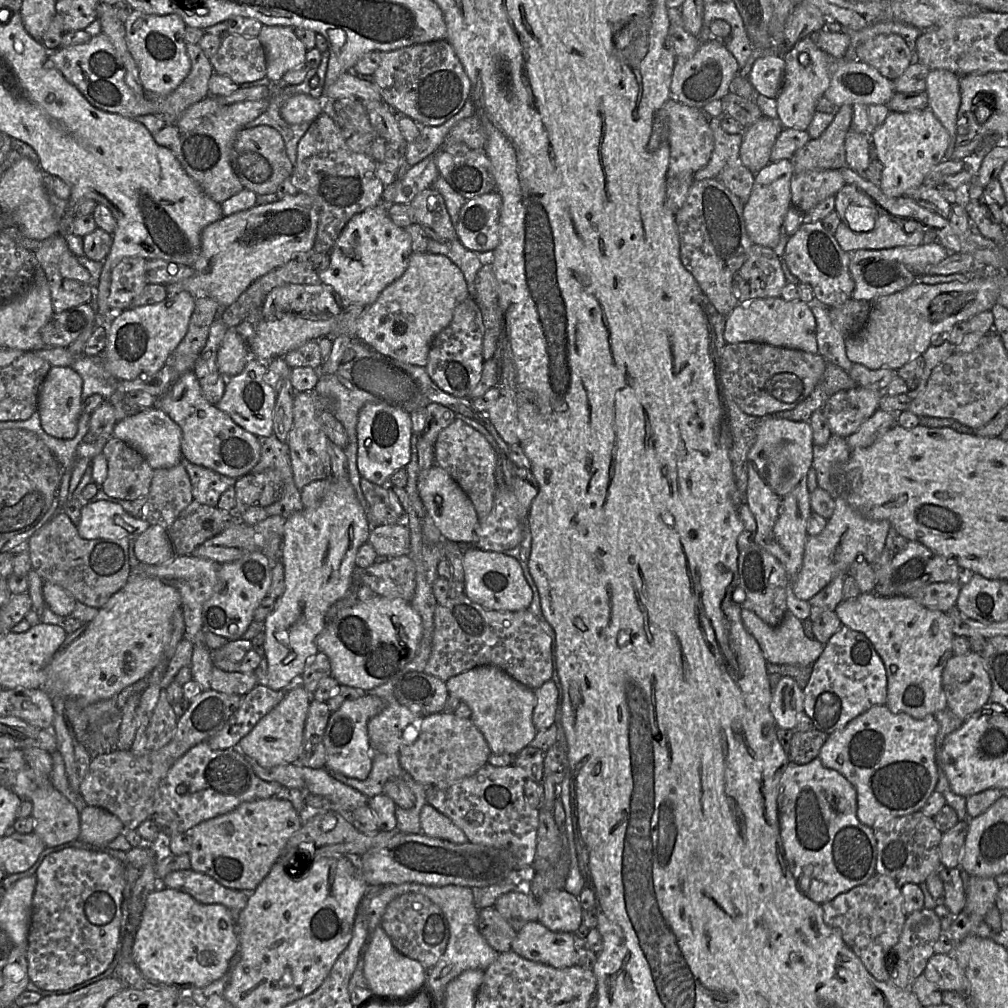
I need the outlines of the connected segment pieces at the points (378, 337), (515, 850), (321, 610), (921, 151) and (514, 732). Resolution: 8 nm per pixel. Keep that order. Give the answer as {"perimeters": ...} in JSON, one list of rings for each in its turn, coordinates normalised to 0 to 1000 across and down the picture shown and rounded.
{"perimeters":[[[[409,251],[401,272],[383,285],[355,316],[354,334],[381,353],[423,364],[431,335],[446,321],[452,304],[465,294],[459,271],[445,256]]],[[[482,757],[468,770],[445,779],[424,780],[424,797],[444,811],[463,830],[464,835],[483,840],[501,842],[512,851],[514,867],[527,865],[532,846],[534,803],[527,801],[519,787],[523,773],[519,763],[506,760],[488,760]]],[[[345,474],[330,475],[313,503],[302,504],[285,514],[281,524],[279,557],[282,562],[283,585],[262,616],[265,682],[273,686],[287,685],[299,673],[305,657],[315,648],[313,634],[323,621],[323,607],[343,590],[353,563],[355,546],[365,537],[368,525],[369,522]]],[[[922,106],[903,111],[883,110],[878,120],[862,132],[862,136],[875,163],[872,187],[879,194],[885,196],[893,195],[900,188],[914,185],[924,168],[936,160],[942,142],[941,131]]],[[[476,660],[441,677],[445,689],[452,690],[467,702],[467,715],[482,734],[488,748],[515,747],[530,733],[529,704],[533,692],[529,684],[508,673],[491,660]]]]}

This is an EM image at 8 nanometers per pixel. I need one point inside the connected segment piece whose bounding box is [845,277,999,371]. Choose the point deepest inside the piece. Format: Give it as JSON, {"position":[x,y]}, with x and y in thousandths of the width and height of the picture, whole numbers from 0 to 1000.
{"position":[892,325]}

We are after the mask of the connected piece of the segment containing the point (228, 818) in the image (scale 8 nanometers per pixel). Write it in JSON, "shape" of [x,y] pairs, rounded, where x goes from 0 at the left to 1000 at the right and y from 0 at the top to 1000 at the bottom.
{"shape":[[[271,791],[241,796],[230,805],[200,814],[188,823],[189,862],[223,880],[249,886],[298,820],[297,807],[285,794]]]}

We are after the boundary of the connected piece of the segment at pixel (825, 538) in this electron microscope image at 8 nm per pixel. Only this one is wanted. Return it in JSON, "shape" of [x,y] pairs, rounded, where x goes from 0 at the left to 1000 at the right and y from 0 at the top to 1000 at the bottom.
{"shape":[[[830,493],[826,511],[820,516],[817,526],[812,531],[801,532],[796,563],[792,569],[784,574],[788,589],[796,595],[804,595],[829,571],[841,570],[849,556],[859,556],[868,566],[872,550],[878,544],[878,537],[884,524],[881,516],[857,514],[838,495]]]}

